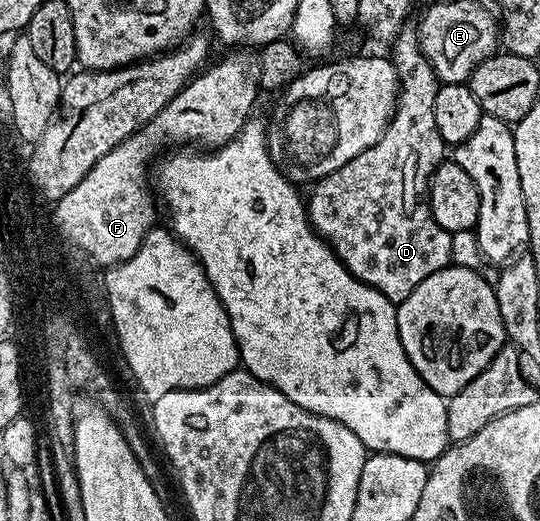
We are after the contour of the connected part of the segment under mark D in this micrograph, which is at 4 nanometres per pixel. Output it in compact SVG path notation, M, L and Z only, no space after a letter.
M406 24L402 27L392 43L392 49L392 61L400 85L390 123L386 125L380 140L372 144L372 148L360 152L360 156L352 156L352 160L348 160L344 168L336 168L336 172L313 183L311 190L314 191L310 198L308 194L306 202L306 217L310 219L314 233L329 244L352 276L376 288L376 292L397 304L412 296L412 288L416 288L420 280L428 280L428 276L451 265L450 253L454 250L455 239L450 231L440 228L440 224L436 224L436 220L430 215L428 197L434 171L448 154L448 147L442 141L440 132L436 132L436 92L440 83L434 75L434 69L430 67L430 61L422 55L418 32L413 25Z

